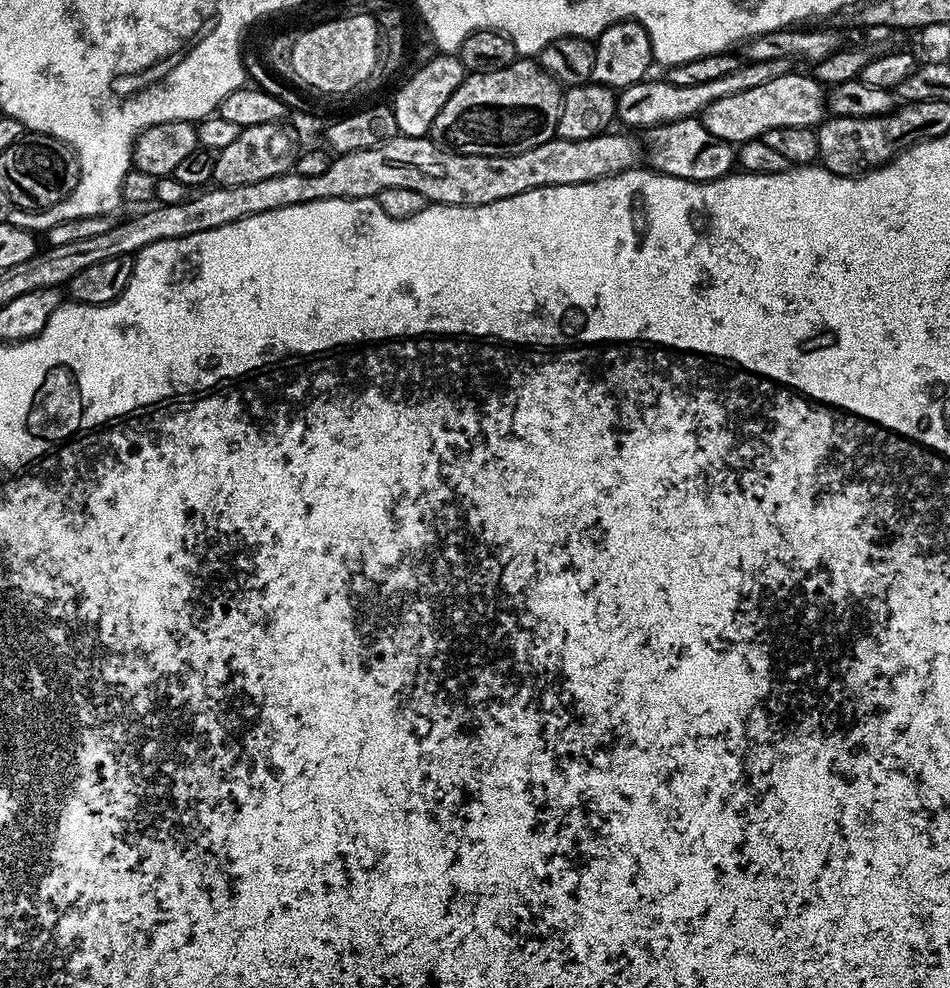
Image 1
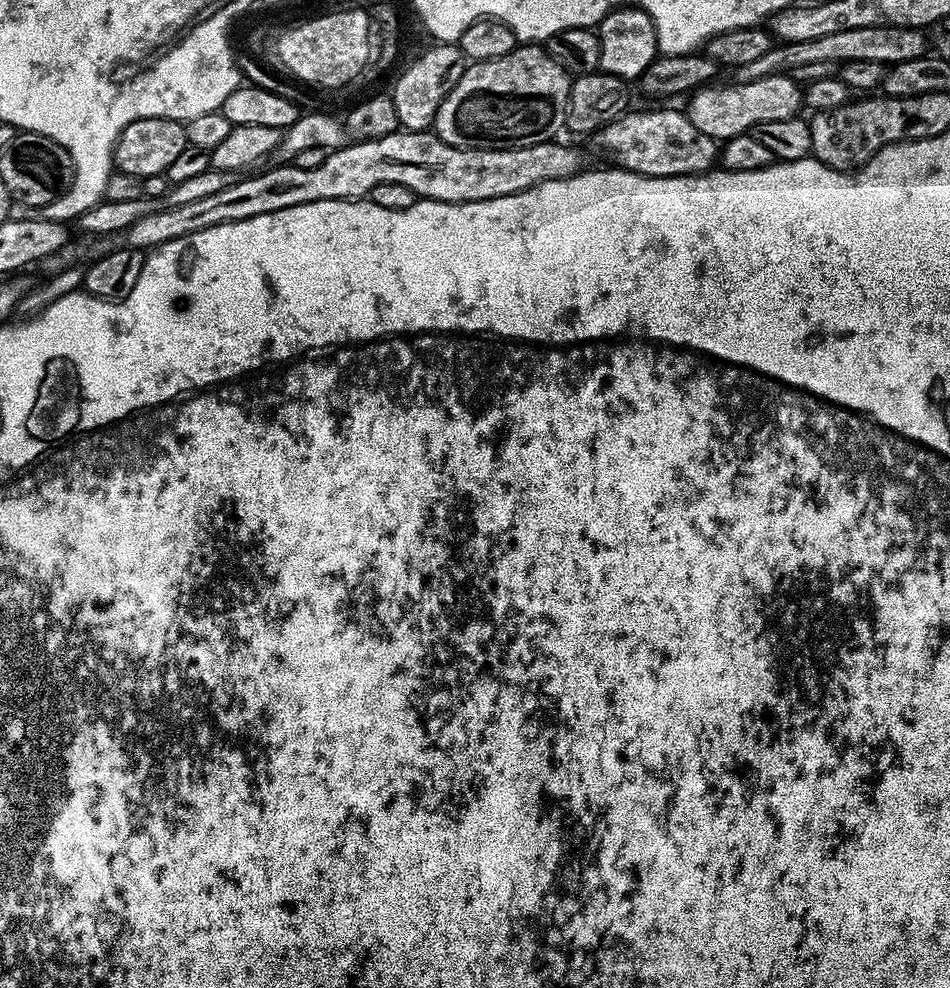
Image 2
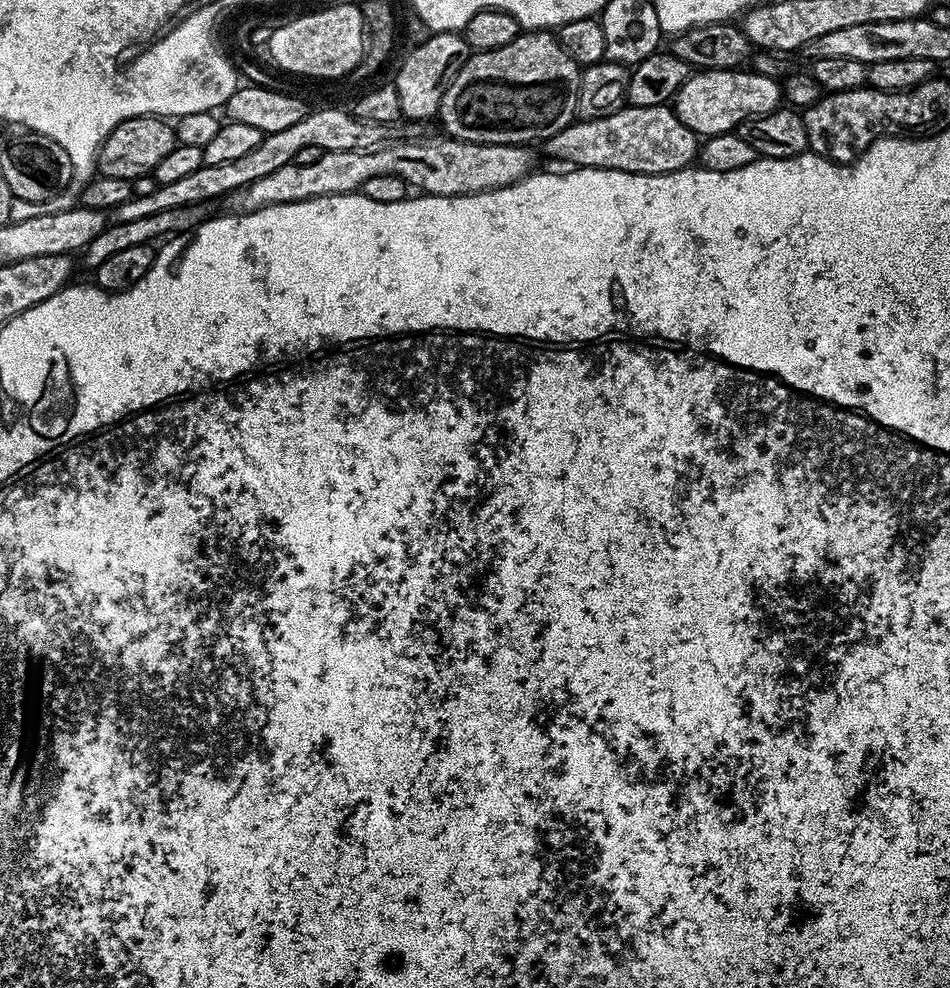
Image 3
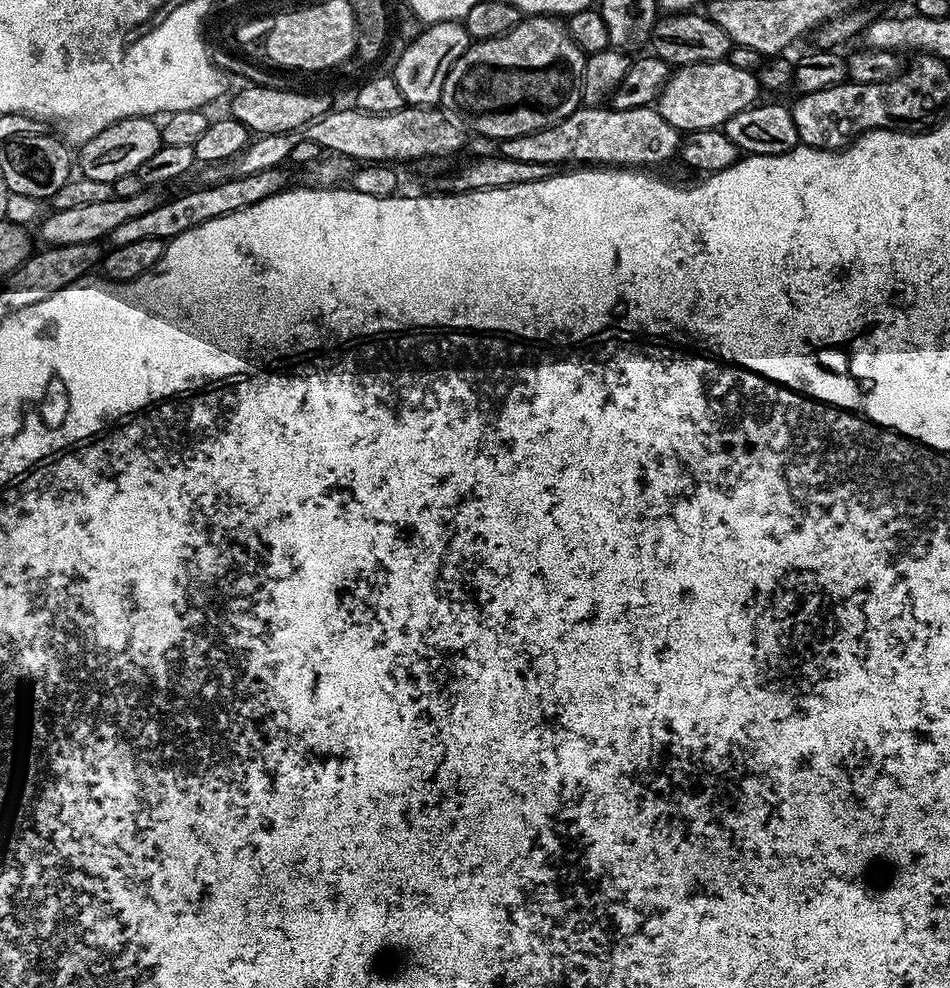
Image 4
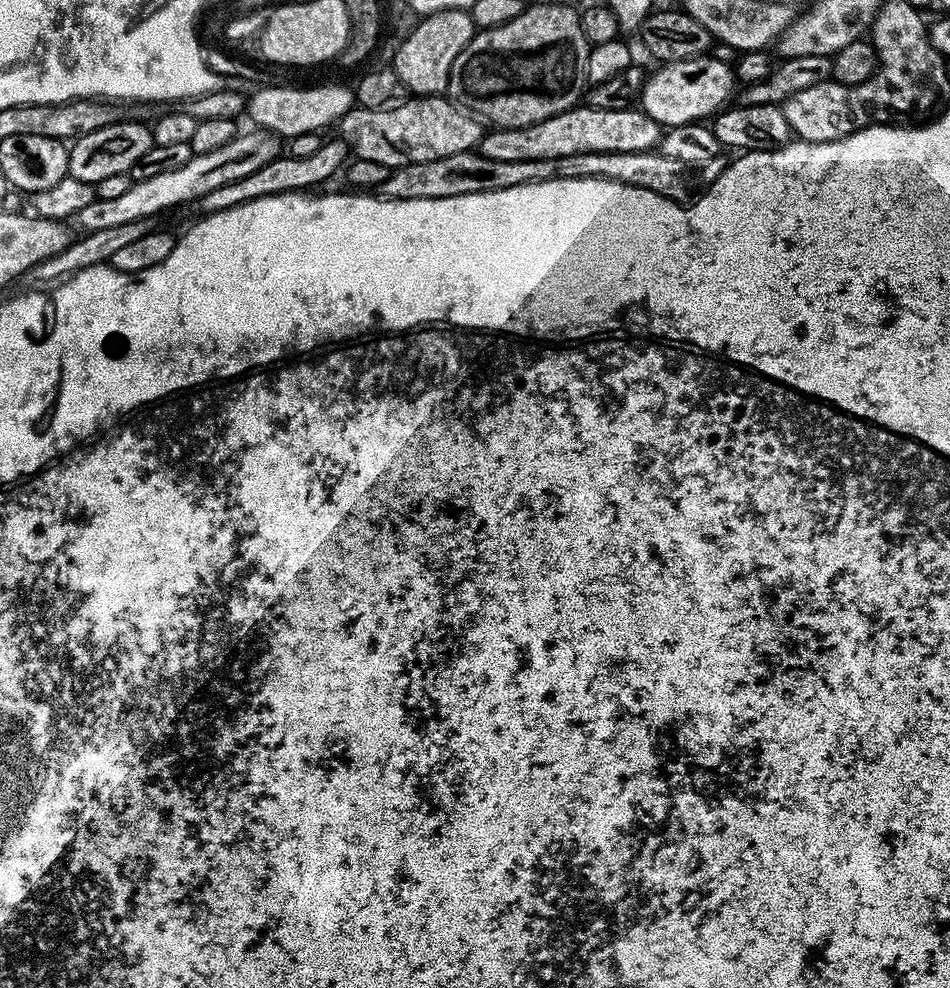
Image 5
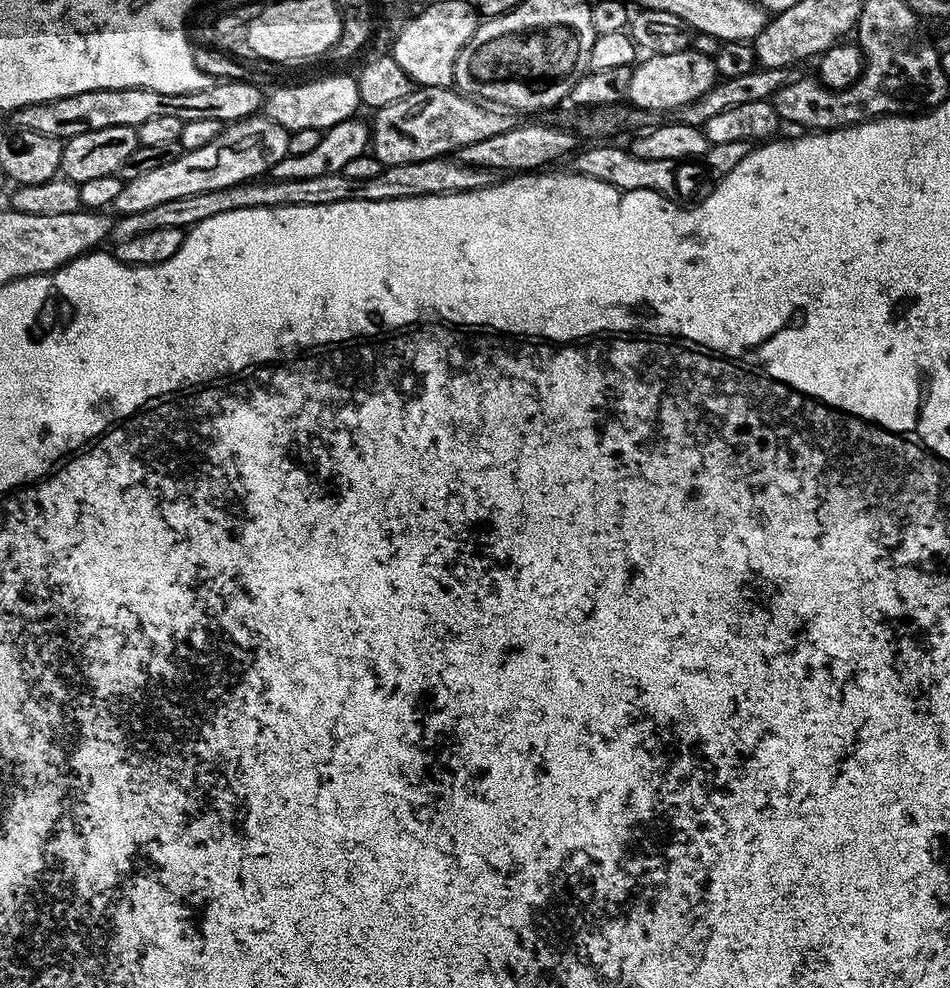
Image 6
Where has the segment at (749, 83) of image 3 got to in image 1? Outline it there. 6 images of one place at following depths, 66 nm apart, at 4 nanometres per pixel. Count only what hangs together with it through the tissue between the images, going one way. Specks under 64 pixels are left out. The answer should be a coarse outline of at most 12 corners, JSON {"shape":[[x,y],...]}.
{"shape":[[793,70],[710,102],[706,130],[739,146],[816,128],[826,92]]}

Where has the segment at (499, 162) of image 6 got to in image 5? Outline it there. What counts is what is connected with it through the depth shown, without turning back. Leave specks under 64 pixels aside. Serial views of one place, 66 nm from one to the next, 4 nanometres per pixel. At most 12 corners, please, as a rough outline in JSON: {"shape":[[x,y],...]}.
{"shape":[[629,106],[568,108],[492,128],[478,151],[501,162],[650,152],[662,125]]}

